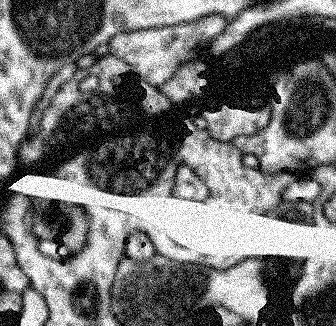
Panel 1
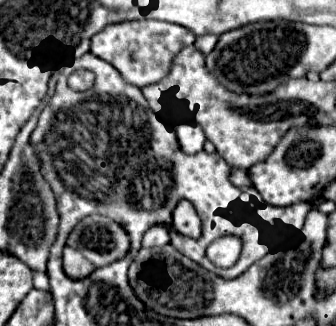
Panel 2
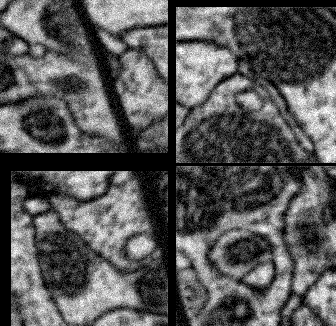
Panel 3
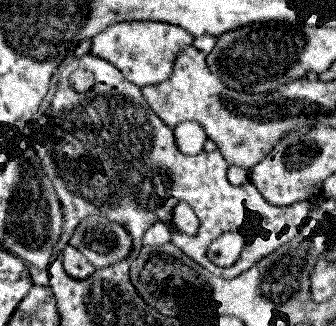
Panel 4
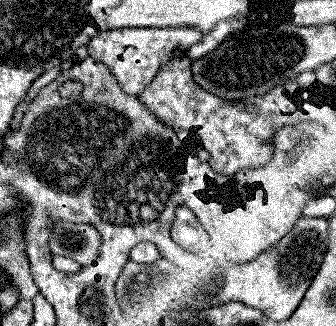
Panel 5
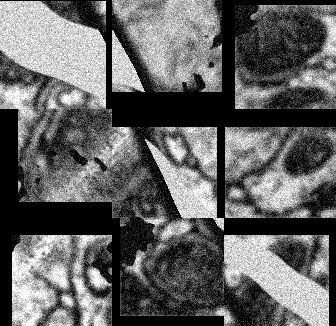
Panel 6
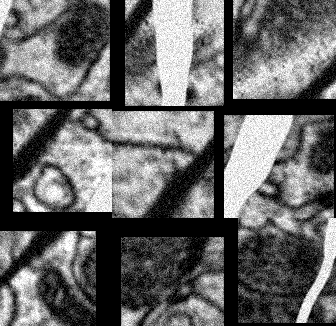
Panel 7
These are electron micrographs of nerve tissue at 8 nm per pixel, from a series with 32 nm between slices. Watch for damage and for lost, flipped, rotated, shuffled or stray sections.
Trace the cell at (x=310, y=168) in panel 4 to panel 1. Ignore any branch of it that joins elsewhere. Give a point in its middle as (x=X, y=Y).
(x=309, y=121)

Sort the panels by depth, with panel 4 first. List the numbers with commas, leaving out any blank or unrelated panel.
4, 2, 6, 3, 7, 5, 1

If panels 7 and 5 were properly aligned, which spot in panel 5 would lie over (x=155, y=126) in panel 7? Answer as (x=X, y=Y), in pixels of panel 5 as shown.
(x=164, y=11)

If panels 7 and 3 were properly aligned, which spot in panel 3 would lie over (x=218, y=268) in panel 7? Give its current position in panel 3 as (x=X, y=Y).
(x=217, y=42)

